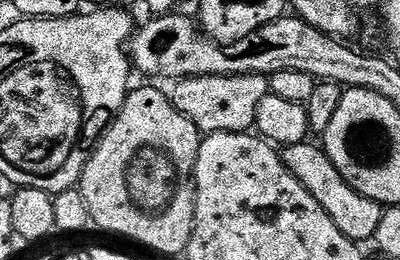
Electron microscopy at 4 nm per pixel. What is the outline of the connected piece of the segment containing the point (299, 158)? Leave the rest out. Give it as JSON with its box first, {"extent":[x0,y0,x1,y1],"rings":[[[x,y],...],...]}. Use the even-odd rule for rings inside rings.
{"extent":[279,142,384,242],"rings":[[[305,142],[280,148],[279,153],[280,161],[284,163],[286,170],[290,170],[290,174],[294,174],[294,178],[298,178],[298,182],[302,182],[302,186],[306,186],[306,190],[312,195],[314,202],[318,202],[318,206],[322,206],[322,210],[326,210],[326,214],[330,214],[330,218],[336,223],[338,230],[342,230],[342,234],[346,234],[346,238],[365,242],[364,240],[371,241],[375,237],[378,222],[382,222],[384,208],[378,202],[358,194],[358,190],[351,188],[342,178],[342,174],[338,174],[338,166],[334,166],[334,162],[330,162],[328,153],[324,151],[323,147],[316,145],[315,148],[312,142]]]}

